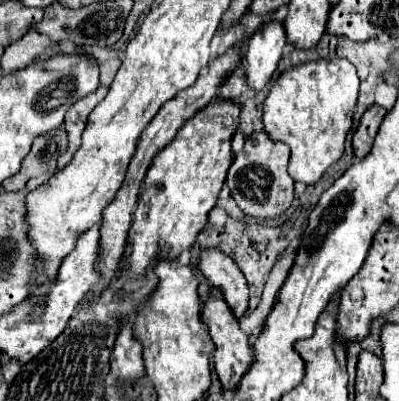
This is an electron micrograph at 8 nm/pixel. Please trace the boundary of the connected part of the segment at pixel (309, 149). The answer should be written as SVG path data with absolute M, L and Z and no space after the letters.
M317 59L291 67L273 83L263 101L265 131L291 147L289 175L305 185L317 183L325 169L343 155L345 137L351 129L351 109L357 103L359 77L347 59Z

